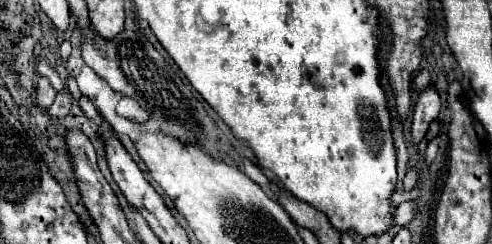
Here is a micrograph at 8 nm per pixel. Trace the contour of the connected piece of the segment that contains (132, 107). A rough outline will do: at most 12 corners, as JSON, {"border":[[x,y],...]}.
{"border":[[121,98],[117,114],[143,122],[149,114],[131,98]]}

